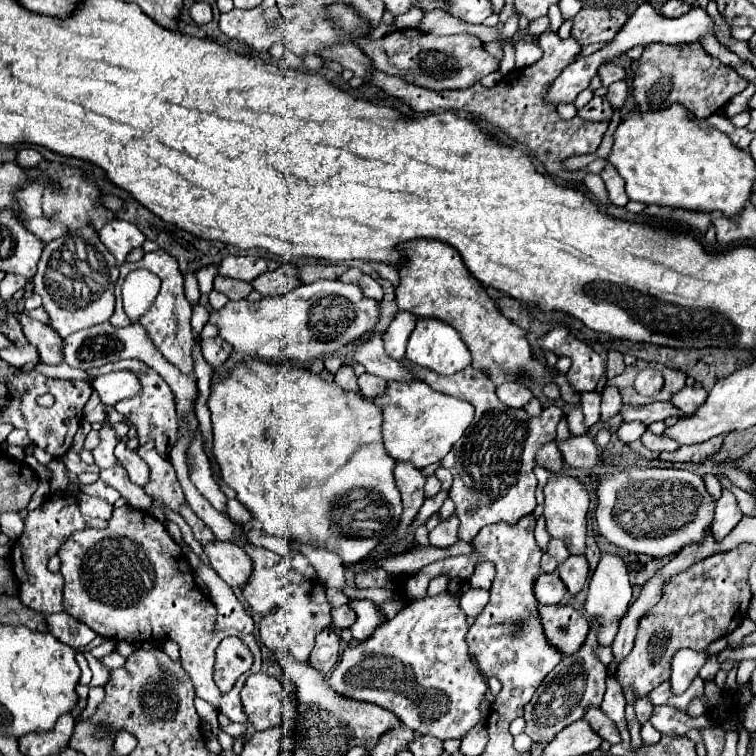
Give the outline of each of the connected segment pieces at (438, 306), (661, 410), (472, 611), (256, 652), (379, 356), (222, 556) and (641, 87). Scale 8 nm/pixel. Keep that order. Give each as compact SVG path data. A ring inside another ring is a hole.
M416 239L416 241L408 241L408 243L400 245L398 251L402 255L402 263L398 265L400 283L396 285L396 301L398 301L400 311L410 311L416 317L434 317L434 319L440 319L440 321L452 325L460 333L462 341L466 343L466 347L472 353L472 367L486 369L490 373L490 379L498 385L508 379L510 381L516 379L518 371L528 373L532 377L554 377L556 375L556 371L552 367L542 367L540 363L536 363L532 359L532 347L526 341L526 331L520 329L518 325L514 325L510 319L502 317L496 303L490 299L490 295L480 285L480 281L476 277L472 277L472 273L460 259L460 253L452 245L442 243L438 239Z
M648 403L640 407L622 407L620 409L624 421L642 421L644 425L650 425L654 421L664 421L668 417L684 417L682 411L678 411L672 403Z
M468 589L462 597L460 597L460 609L468 615L468 617L476 617L488 603L490 599L490 591L488 589Z
M124 505L120 509L114 509L110 517L110 525L106 529L84 529L74 533L60 547L58 557L62 559L60 575L64 577L64 611L70 617L88 625L100 637L114 639L114 641L160 643L166 639L174 639L180 645L180 663L182 667L188 667L184 671L190 675L196 695L208 701L216 711L224 713L230 721L250 725L250 719L244 713L244 707L240 703L240 689L248 675L260 671L260 661L262 661L260 649L256 643L250 643L250 651L254 655L252 669L236 681L234 691L222 693L214 681L214 649L216 649L216 643L224 639L224 633L214 633L216 607L200 589L196 589L194 573L184 551L180 553L180 545L170 537L170 533L158 519L154 519L146 511L138 511L130 505Z
M378 333L368 343L360 345L354 351L354 359L358 363L362 363L368 373L378 375L378 377L382 377L386 381L402 381L402 379L412 381L412 379L416 379L414 371L406 369L402 365L402 361L396 361L386 353L384 341L382 341L382 337Z
M214 541L204 547L212 569L232 587L232 589L244 589L244 585L250 583L252 577L252 559L248 559L246 551L238 545Z
M652 43L644 47L640 59L632 61L632 95L638 111L658 111L672 103L684 105L696 119L706 119L724 107L736 93L748 87L748 81L736 73L734 67L720 63L708 55L702 45L662 45Z

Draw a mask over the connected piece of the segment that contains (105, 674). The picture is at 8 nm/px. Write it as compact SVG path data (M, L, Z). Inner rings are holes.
M95 657L94 661L92 661L92 664L90 662L88 662L88 664L93 674L89 686L95 687L105 685L109 680L111 670L108 669L105 665L103 665Z

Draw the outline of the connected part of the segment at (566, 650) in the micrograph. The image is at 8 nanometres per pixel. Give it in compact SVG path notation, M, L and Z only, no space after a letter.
M570 605L540 607L540 621L548 643L562 655L572 655L580 649L588 635L588 619Z

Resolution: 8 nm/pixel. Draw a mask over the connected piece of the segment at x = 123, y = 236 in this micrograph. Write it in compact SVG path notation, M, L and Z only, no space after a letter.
M112 221L108 223L108 227L102 227L102 231L98 231L100 241L104 243L104 247L118 259L118 265L122 265L128 257L128 253L134 247L142 247L142 243L146 241L144 233L138 231L132 223L128 221Z

